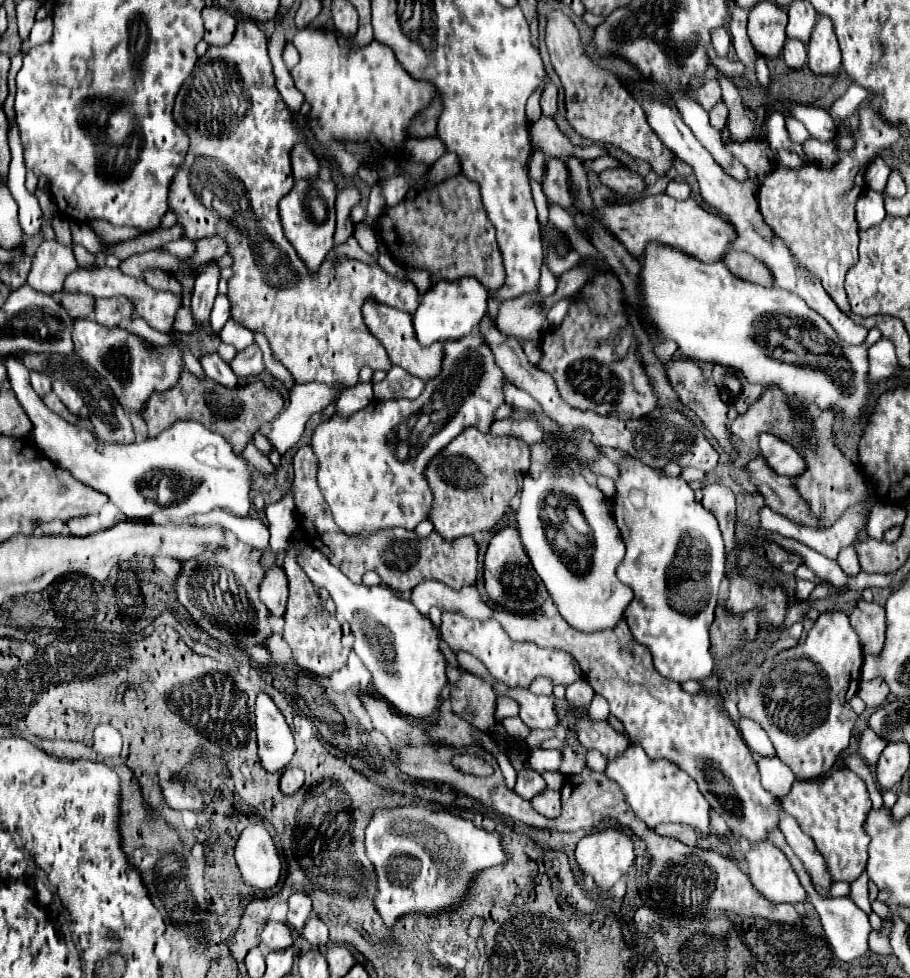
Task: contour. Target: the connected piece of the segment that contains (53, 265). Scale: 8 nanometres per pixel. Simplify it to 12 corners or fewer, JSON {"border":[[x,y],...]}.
{"border":[[45,240],[27,284],[55,296],[79,264],[71,248]]}

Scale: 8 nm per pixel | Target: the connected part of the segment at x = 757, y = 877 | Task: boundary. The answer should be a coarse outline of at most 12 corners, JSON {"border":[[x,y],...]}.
{"border":[[771,842],[747,854],[751,884],[769,902],[807,900],[789,858]]}

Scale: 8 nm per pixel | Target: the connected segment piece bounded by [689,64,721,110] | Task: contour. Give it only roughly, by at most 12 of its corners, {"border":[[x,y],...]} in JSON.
{"border":[[710,64],[703,84],[689,92],[705,110],[721,100],[718,68]]}

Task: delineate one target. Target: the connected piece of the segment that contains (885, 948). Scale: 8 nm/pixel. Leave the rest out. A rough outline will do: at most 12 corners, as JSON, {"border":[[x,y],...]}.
{"border":[[871,932],[871,948],[877,954],[893,956],[887,936]]}

